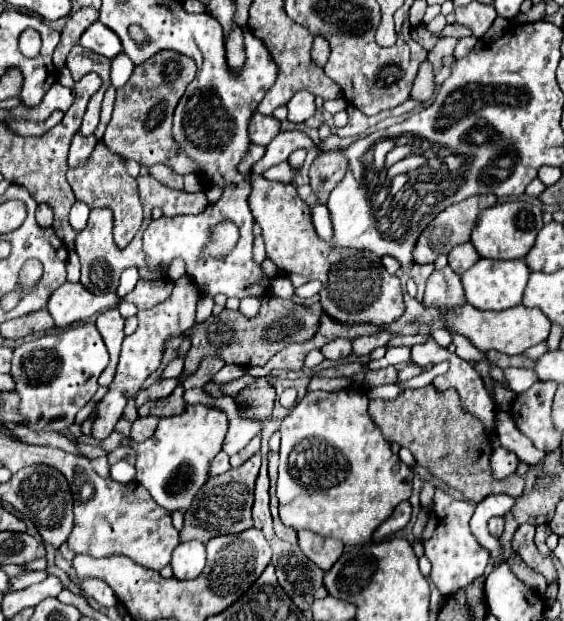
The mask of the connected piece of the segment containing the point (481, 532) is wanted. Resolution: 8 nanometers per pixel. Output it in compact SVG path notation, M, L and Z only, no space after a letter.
M498 494L498 496L486 496L478 506L476 506L476 512L470 520L470 528L472 528L472 534L478 538L478 542L488 548L492 552L494 558L500 558L500 546L498 546L498 538L492 536L488 532L488 520L492 516L504 516L514 504L514 498L506 496L506 494Z

